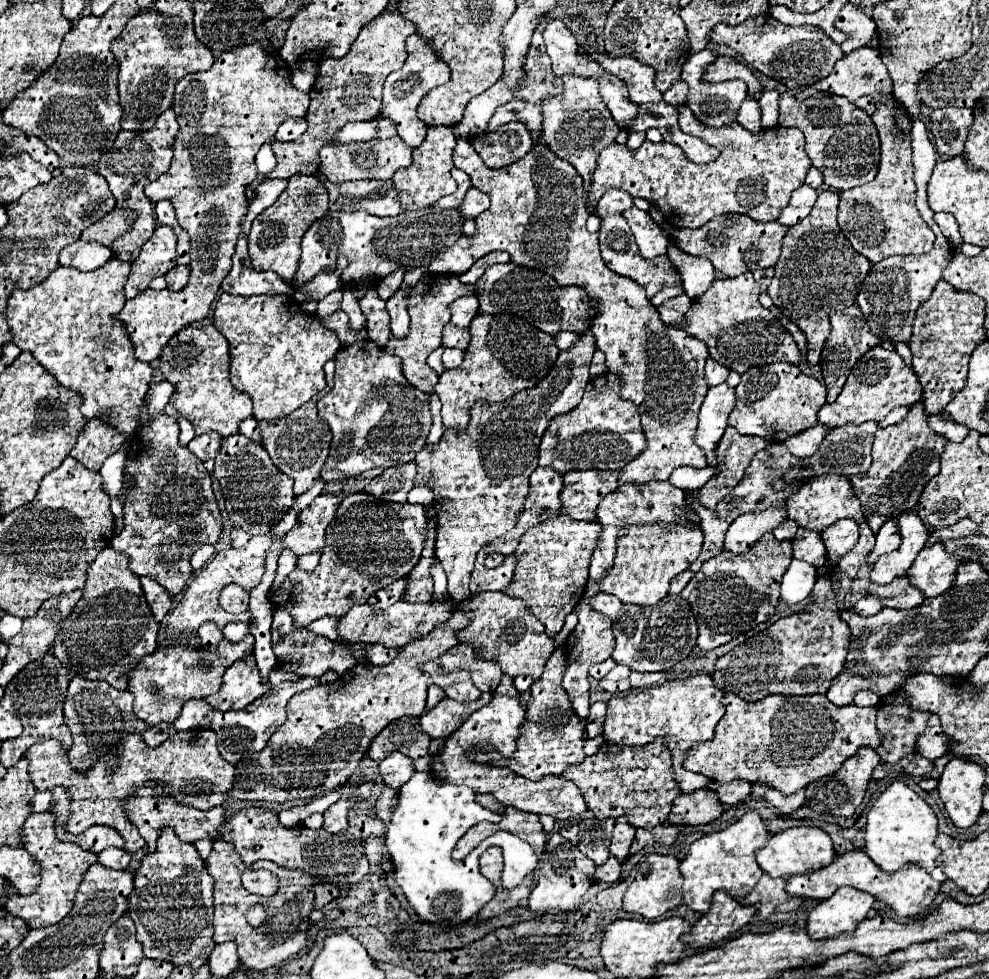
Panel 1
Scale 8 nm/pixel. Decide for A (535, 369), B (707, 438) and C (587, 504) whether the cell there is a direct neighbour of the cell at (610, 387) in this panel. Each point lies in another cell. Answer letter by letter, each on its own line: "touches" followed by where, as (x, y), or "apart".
A: apart
B: apart
C: touches (591, 468)

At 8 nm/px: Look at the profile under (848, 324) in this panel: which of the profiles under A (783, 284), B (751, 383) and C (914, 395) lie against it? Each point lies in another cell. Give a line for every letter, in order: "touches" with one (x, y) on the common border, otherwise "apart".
A: touches (829, 327)
B: touches (826, 393)
C: touches (849, 373)

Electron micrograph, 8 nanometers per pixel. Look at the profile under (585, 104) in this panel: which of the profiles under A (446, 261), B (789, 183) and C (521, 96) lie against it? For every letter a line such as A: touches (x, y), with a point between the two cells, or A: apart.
A: touches (568, 162)
B: touches (596, 165)
C: touches (542, 103)

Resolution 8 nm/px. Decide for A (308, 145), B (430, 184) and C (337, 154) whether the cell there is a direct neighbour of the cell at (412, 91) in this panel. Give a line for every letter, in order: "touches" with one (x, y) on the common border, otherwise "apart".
A: touches (394, 71)
B: touches (423, 140)
C: touches (396, 131)

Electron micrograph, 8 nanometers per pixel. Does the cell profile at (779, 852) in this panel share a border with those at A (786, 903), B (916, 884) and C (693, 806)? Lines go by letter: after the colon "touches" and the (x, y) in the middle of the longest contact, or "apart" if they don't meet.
A: touches (773, 876)
B: touches (813, 870)
C: apart

